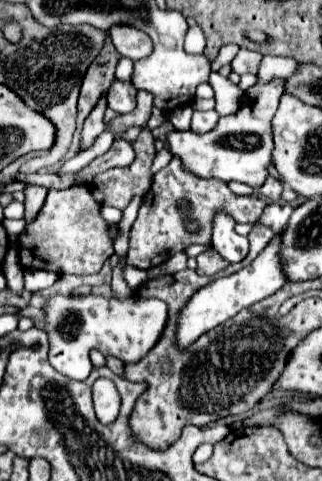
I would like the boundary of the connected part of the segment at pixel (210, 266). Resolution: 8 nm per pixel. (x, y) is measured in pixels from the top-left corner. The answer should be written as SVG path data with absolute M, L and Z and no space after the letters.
M209 247L205 253L201 253L199 257L197 257L197 273L199 273L199 275L207 275L207 277L217 275L217 273L223 271L227 265L229 265L229 262L223 259L213 247Z

